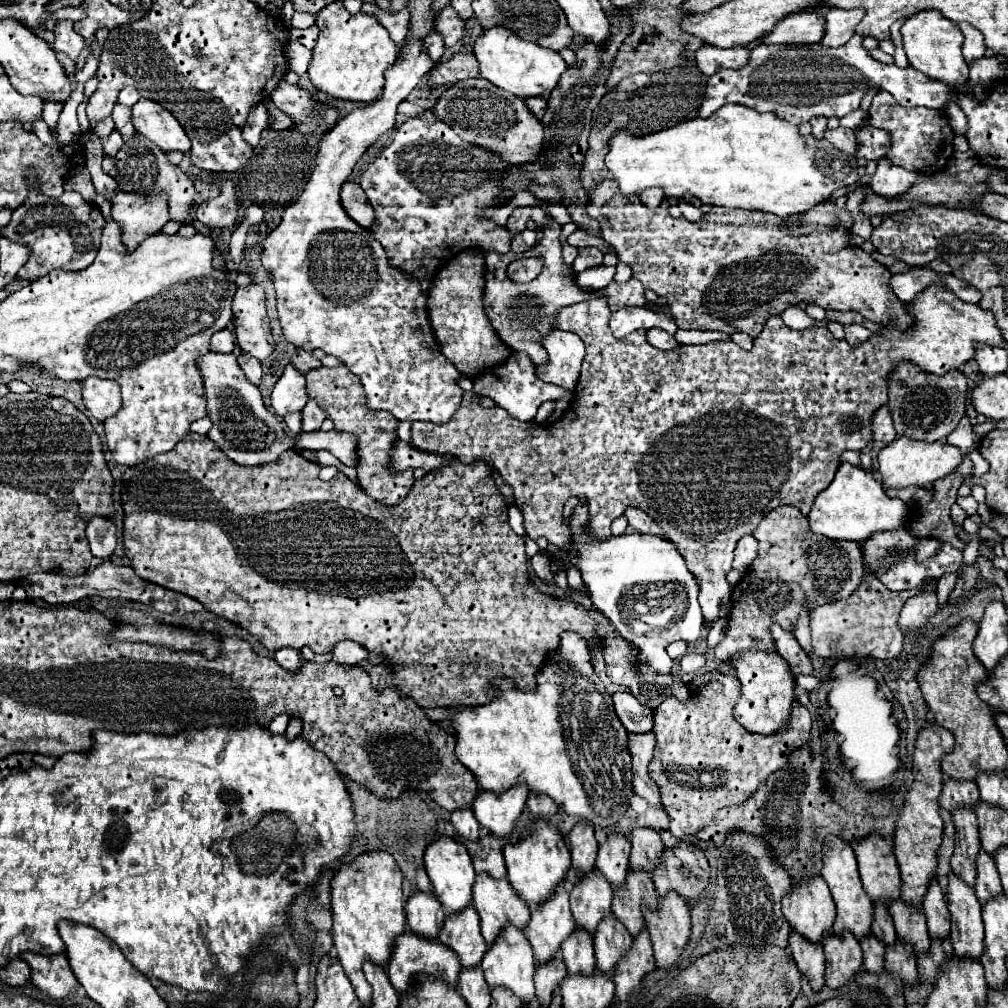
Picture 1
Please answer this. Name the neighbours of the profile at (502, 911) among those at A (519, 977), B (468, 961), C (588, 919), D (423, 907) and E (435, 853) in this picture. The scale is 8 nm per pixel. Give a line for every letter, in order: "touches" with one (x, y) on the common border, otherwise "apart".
A: touches (504, 930)
B: touches (479, 925)
C: apart
D: apart
E: touches (472, 889)

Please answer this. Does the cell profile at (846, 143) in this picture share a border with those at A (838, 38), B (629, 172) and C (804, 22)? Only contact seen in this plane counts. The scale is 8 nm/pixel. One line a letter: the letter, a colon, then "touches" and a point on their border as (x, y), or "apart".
A: apart
B: touches (837, 149)
C: apart

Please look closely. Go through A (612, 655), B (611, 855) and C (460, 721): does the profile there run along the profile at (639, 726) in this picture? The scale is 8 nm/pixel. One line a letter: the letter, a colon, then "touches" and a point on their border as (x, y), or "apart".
A: touches (639, 701)
B: apart
C: touches (618, 716)

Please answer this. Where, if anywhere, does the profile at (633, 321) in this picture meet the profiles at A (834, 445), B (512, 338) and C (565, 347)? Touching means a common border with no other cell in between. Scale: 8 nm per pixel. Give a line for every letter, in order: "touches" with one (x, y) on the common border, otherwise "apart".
A: touches (621, 336)
B: touches (637, 306)
C: apart

